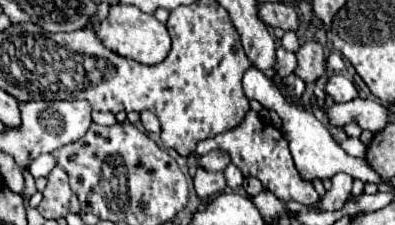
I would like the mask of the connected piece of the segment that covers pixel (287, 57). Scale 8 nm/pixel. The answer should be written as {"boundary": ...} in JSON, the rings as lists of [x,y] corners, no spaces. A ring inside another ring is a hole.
{"boundary":[[[280,47],[276,51],[276,69],[278,69],[280,77],[288,77],[290,73],[294,73],[294,69],[296,69],[296,53]]]}

